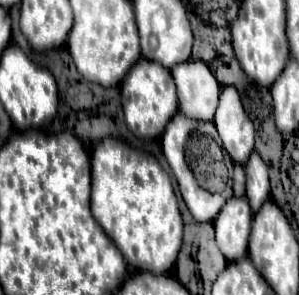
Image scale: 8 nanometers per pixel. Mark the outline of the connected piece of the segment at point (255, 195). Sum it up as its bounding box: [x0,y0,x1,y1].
[245,151,269,211]

